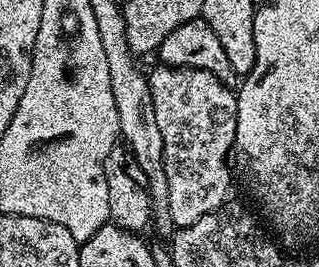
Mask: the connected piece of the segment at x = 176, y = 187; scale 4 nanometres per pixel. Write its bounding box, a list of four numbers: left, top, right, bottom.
[149,63,239,229]

